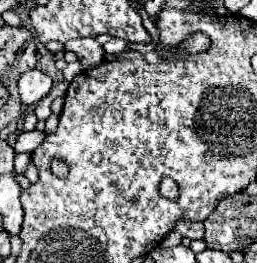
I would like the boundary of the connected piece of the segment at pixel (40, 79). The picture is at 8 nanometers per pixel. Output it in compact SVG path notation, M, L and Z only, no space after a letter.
M38 68L24 72L18 80L18 90L20 90L22 102L34 106L38 100L42 100L52 90L52 78Z

